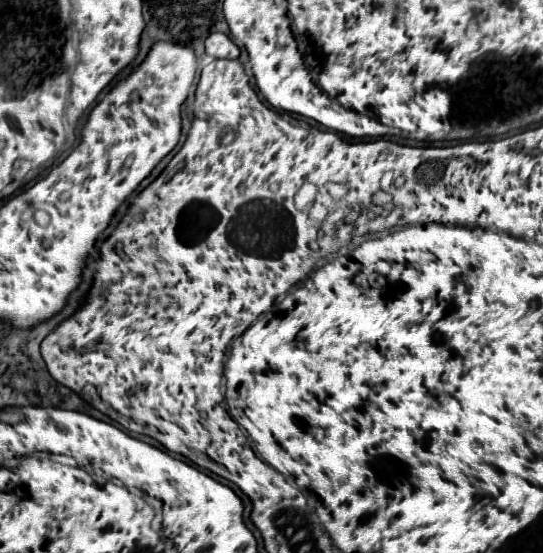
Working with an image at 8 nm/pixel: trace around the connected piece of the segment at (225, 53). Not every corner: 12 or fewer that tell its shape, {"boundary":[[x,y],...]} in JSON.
{"boundary":[[211,33],[205,51],[217,59],[237,59],[239,47],[225,33]]}

